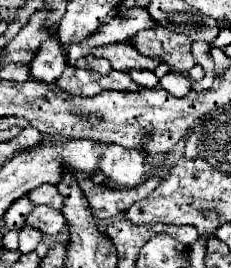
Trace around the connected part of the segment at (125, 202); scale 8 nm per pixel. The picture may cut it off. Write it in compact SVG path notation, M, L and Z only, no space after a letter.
M158 176L148 178L146 182L138 184L136 188L106 188L102 184L94 184L90 178L84 178L78 182L78 186L82 188L86 200L90 202L92 214L96 218L114 218L116 214L126 212L134 202L146 198L156 184L160 182Z

